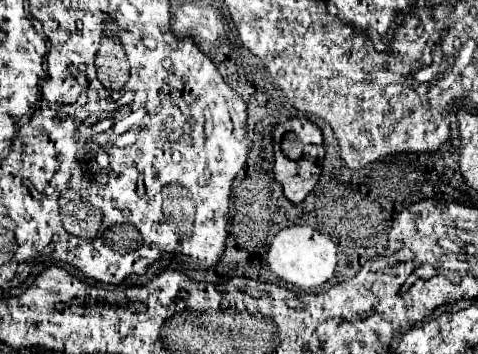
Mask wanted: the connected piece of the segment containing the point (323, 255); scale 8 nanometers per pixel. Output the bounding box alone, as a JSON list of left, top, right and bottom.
[267,226,337,290]

